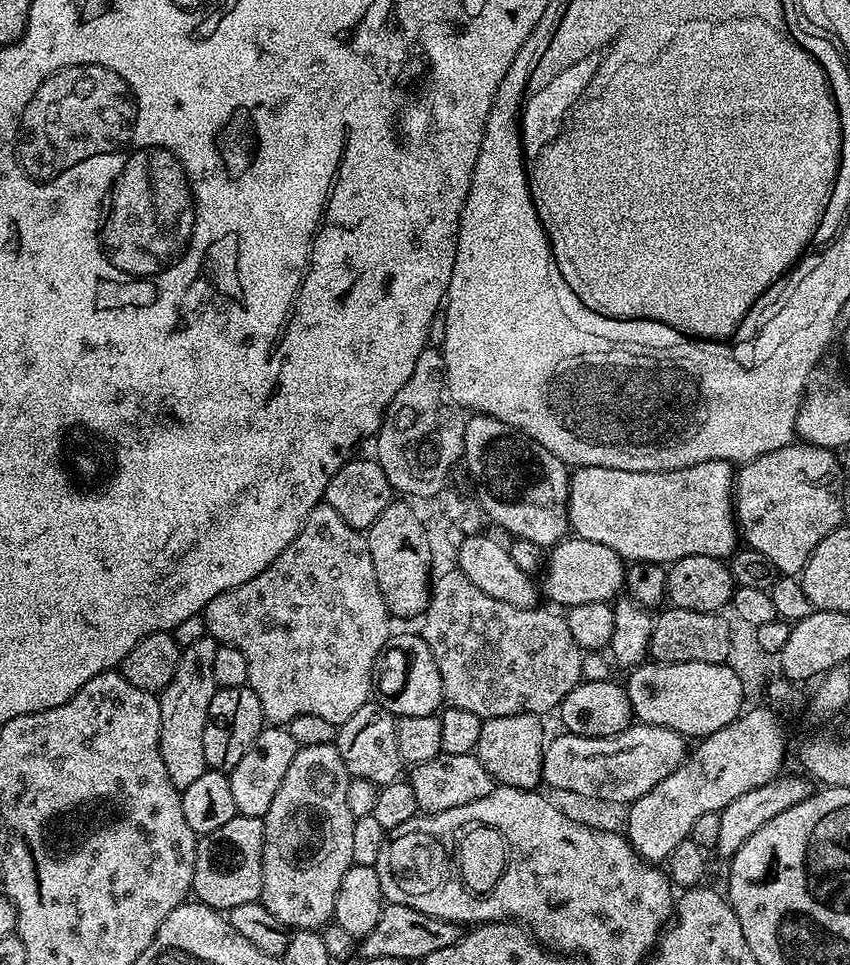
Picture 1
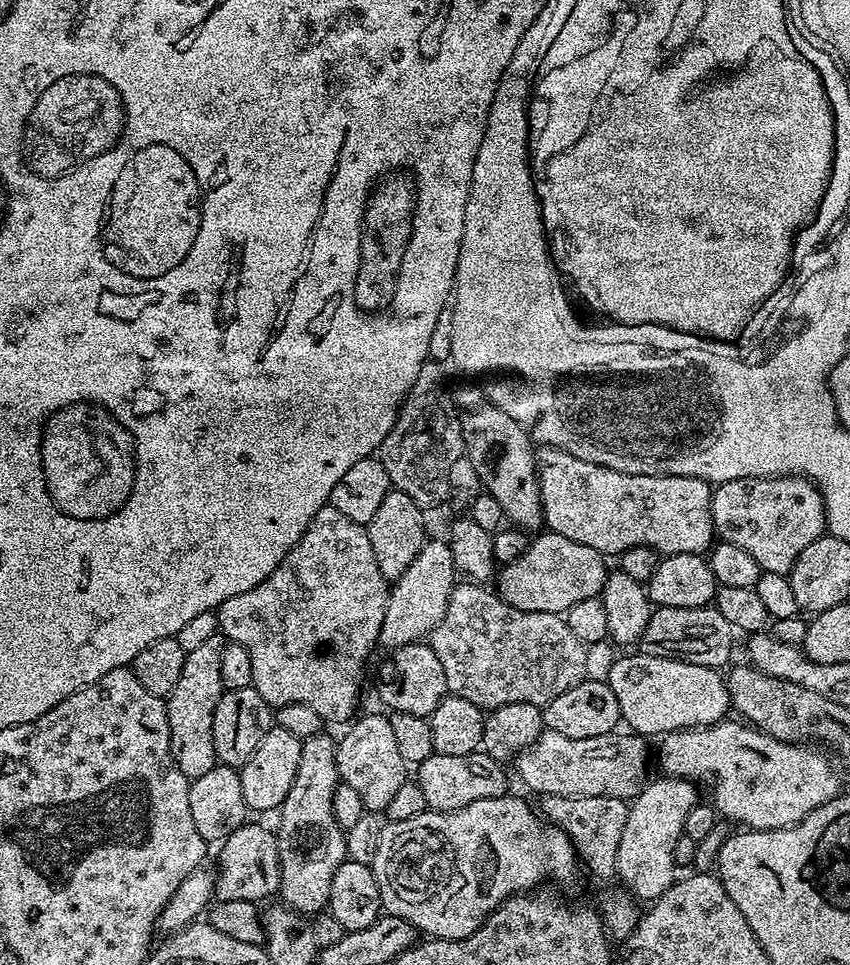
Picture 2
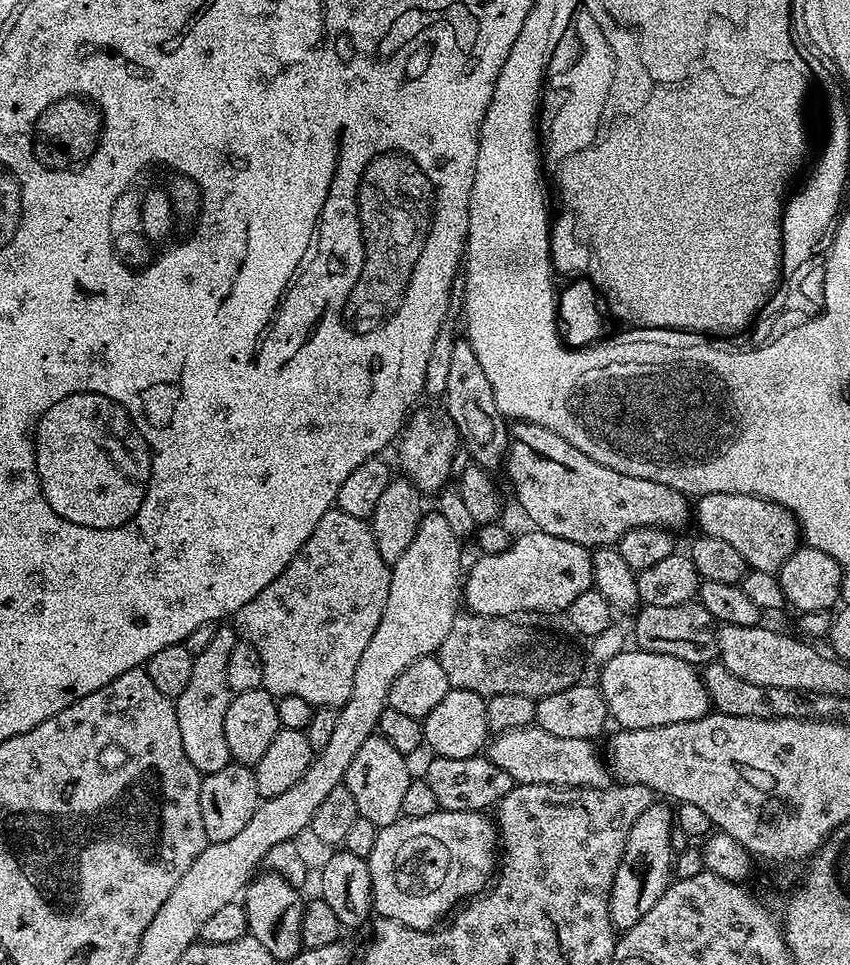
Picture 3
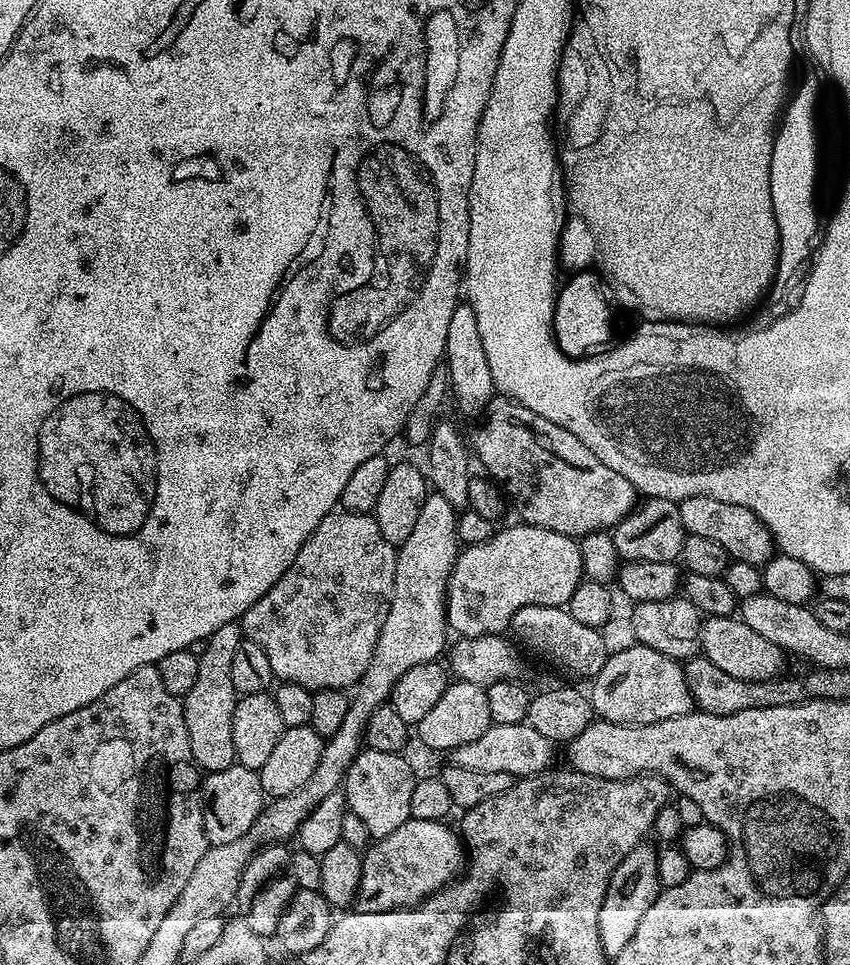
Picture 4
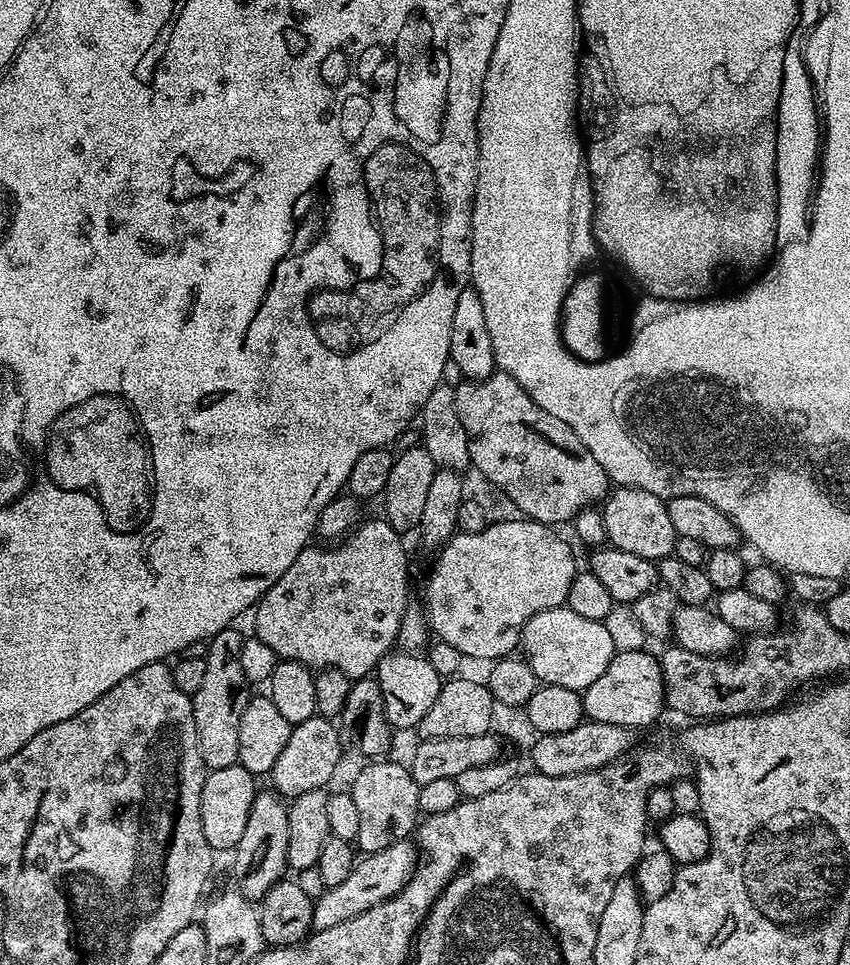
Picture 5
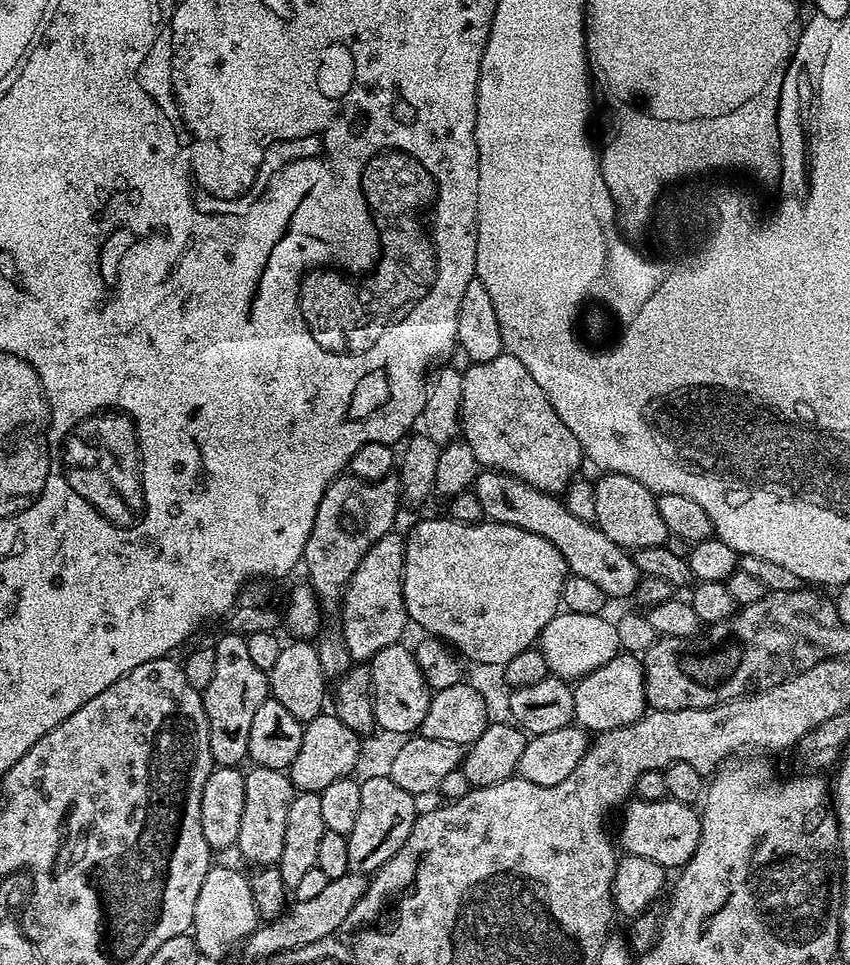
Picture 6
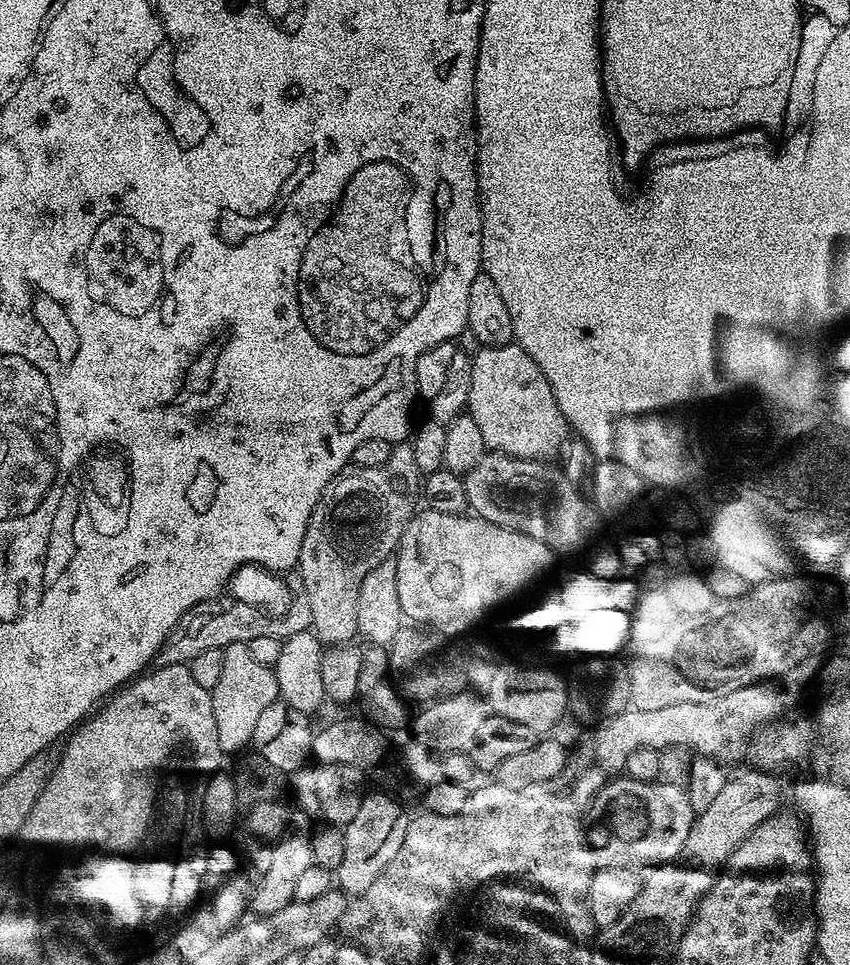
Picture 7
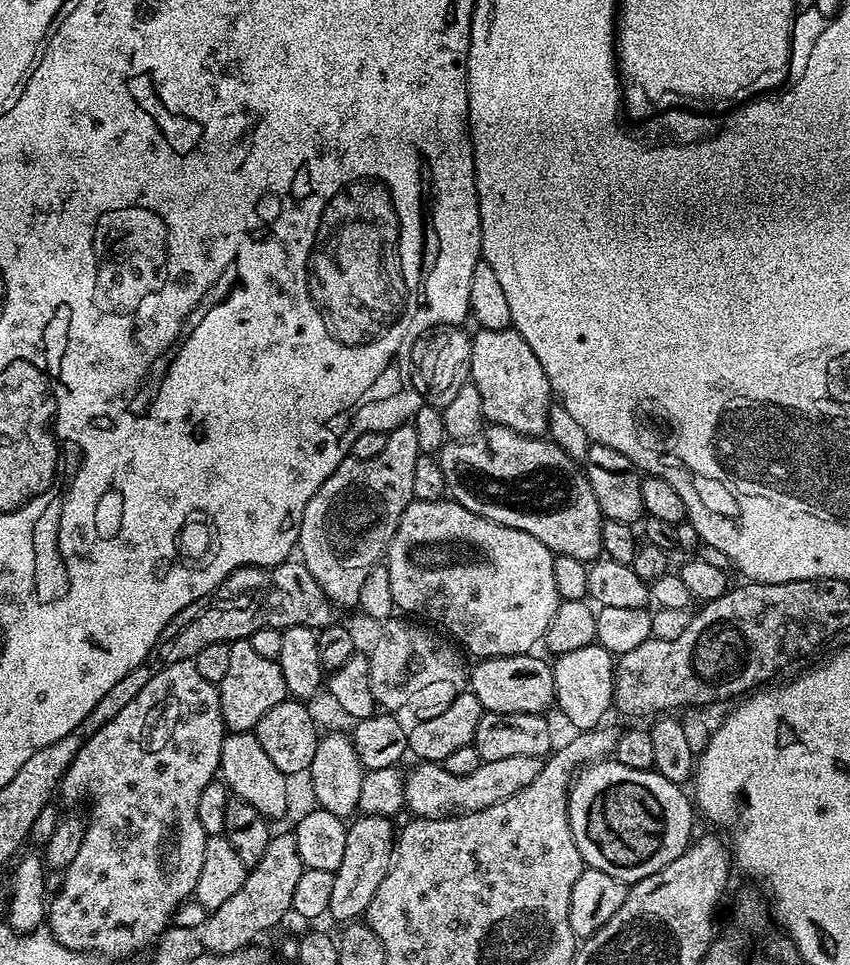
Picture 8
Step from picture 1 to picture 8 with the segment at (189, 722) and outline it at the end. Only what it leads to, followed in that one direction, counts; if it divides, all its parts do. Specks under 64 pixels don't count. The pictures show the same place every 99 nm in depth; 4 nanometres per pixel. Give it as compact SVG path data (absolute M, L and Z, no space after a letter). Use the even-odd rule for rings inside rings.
M248 639L235 640L228 645L228 649L230 666L226 678L222 678L218 686L224 727L228 732L251 732L266 714L266 710L274 710L278 702L289 699L286 678L282 678L279 663L270 658L262 658L262 654L257 654L254 646L250 646Z

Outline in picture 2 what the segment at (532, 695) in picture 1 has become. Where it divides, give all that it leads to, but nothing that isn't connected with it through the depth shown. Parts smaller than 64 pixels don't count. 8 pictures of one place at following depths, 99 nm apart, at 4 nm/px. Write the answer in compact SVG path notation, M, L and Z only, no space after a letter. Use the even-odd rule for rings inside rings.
M476 582L457 583L442 622L430 633L432 649L438 654L438 662L442 662L451 695L466 698L466 702L474 702L474 706L485 710L510 706L510 702L543 706L586 679L586 646L570 631L563 615L518 610L500 599L495 591L487 592L484 588L487 587Z

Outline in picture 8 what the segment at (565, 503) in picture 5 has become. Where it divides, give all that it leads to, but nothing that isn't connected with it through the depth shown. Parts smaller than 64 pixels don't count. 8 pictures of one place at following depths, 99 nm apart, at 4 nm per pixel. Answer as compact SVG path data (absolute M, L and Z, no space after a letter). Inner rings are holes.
M513 327L477 333L472 336L470 383L478 386L485 421L501 424L523 436L543 437L548 431L548 411L554 397L546 370L542 370L538 358L534 358L534 350L526 346L526 338Z

